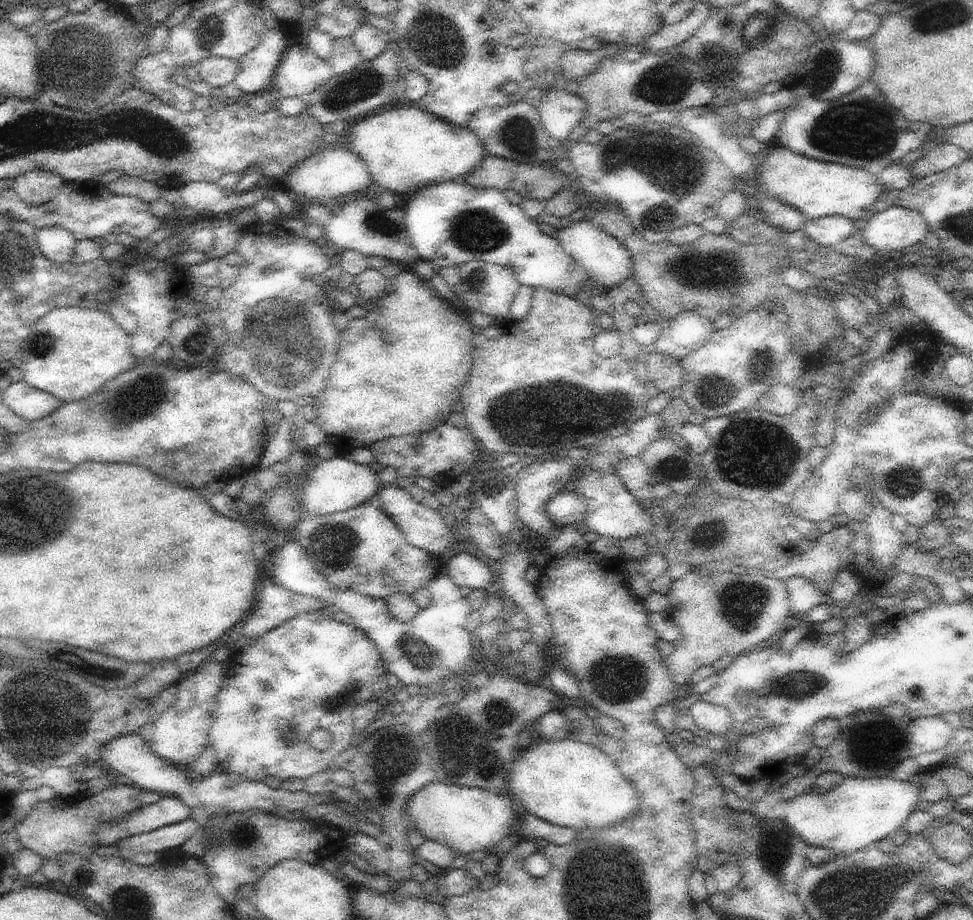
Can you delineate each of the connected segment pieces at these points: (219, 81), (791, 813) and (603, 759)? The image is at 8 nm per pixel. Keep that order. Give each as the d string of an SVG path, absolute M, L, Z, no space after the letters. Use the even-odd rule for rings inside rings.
M208 56L196 67L199 73L199 80L204 80L216 89L233 82L240 74L240 61L226 57Z
M848 777L824 795L810 791L786 801L784 822L790 824L788 828L792 828L792 832L796 832L796 836L800 836L810 846L832 849L834 855L838 852L854 854L872 843L884 840L890 833L903 827L908 820L908 816L914 811L914 806L921 799L922 790L920 790L917 780L911 783L899 779L895 780L891 777L872 777L869 779Z
M535 737L533 744L520 751L508 778L508 790L511 797L517 800L518 806L534 816L555 825L573 828L577 831L593 831L600 828L610 828L632 818L640 808L640 795L636 786L628 777L620 772L617 763L591 744L564 739L541 740Z

